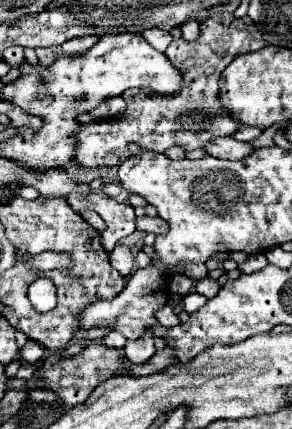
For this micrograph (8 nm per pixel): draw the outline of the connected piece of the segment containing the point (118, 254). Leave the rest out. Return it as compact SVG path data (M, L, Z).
M117 244L117 246L111 250L109 260L111 260L113 268L119 270L119 274L123 274L123 276L133 274L133 270L135 270L135 260L133 260L133 254L131 254L131 250L129 250L127 246Z

